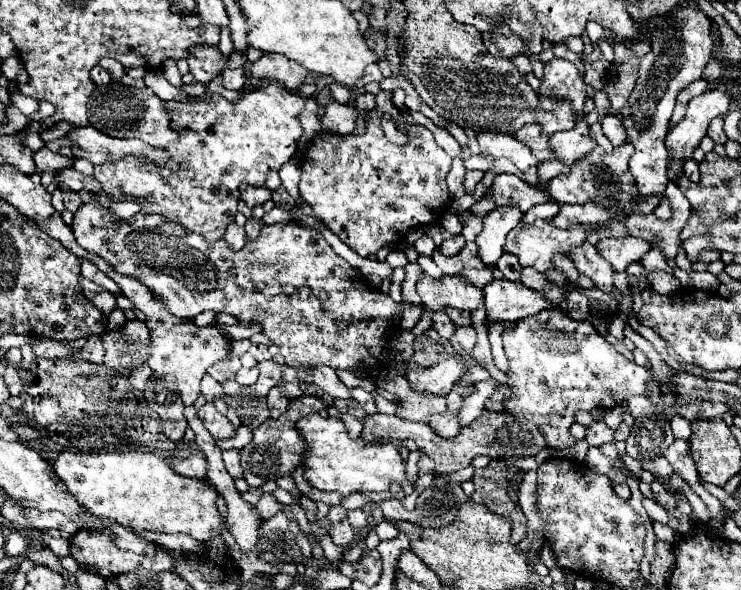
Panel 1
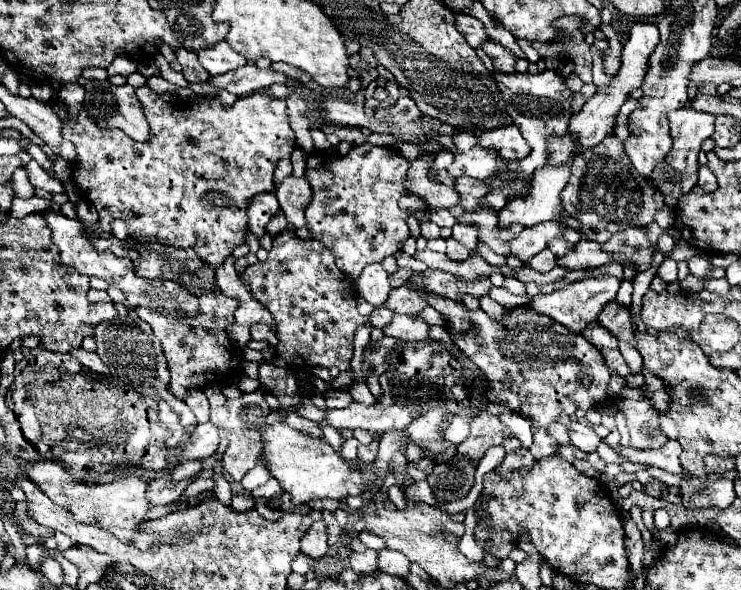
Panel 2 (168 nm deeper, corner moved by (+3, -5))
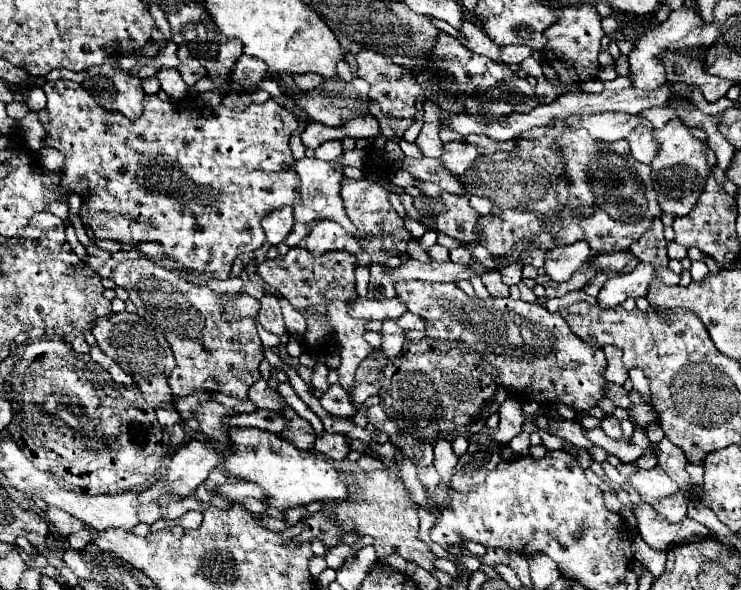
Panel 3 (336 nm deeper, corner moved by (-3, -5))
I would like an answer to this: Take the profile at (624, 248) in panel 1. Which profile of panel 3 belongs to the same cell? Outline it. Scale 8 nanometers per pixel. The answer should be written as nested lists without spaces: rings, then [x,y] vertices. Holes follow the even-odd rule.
[[[576,242],[570,246],[558,246],[546,252],[544,270],[554,282],[566,282],[572,274],[586,262],[590,256],[590,248],[586,242]]]

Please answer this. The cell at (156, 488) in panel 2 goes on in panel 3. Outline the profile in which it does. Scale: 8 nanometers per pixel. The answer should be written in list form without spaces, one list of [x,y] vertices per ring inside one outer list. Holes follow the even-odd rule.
[[[156,502],[142,504],[136,514],[138,514],[138,520],[140,520],[140,522],[144,522],[144,524],[154,524],[154,522],[160,518],[160,506],[158,506]]]

